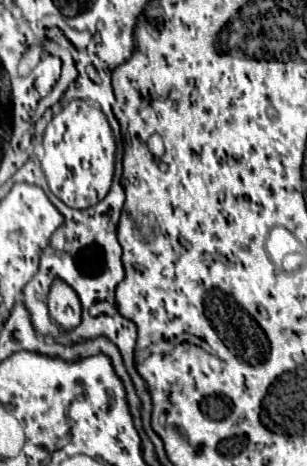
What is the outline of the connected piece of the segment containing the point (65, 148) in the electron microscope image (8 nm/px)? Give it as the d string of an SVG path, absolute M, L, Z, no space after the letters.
M74 99L70 103L66 103L62 107L62 111L56 113L52 117L52 121L48 123L42 145L46 151L44 159L42 159L42 169L44 169L44 175L48 179L50 191L58 199L62 199L72 209L86 209L86 207L92 207L106 197L106 193L110 191L110 185L112 185L112 177L114 177L116 141L114 141L114 133L110 129L110 123L100 107L90 105L86 99Z

